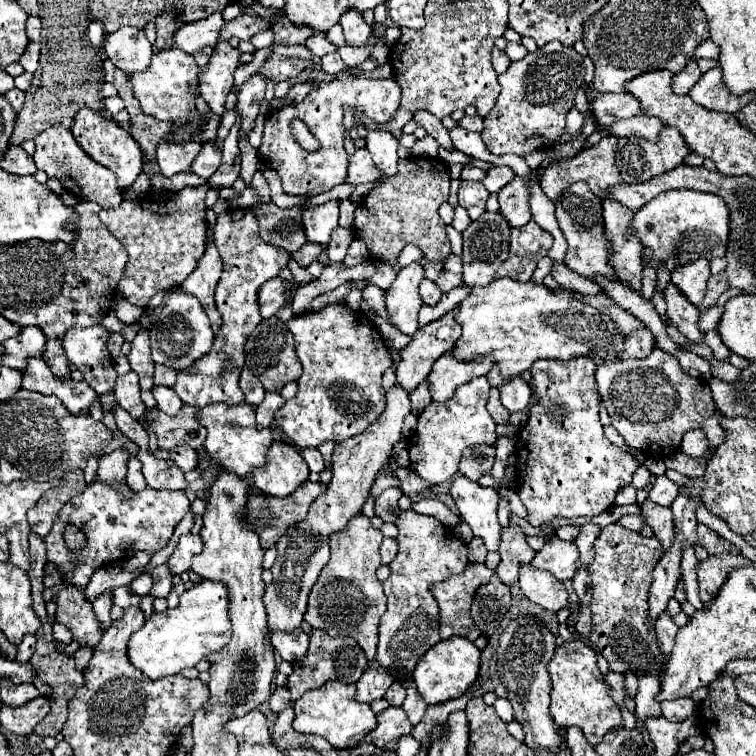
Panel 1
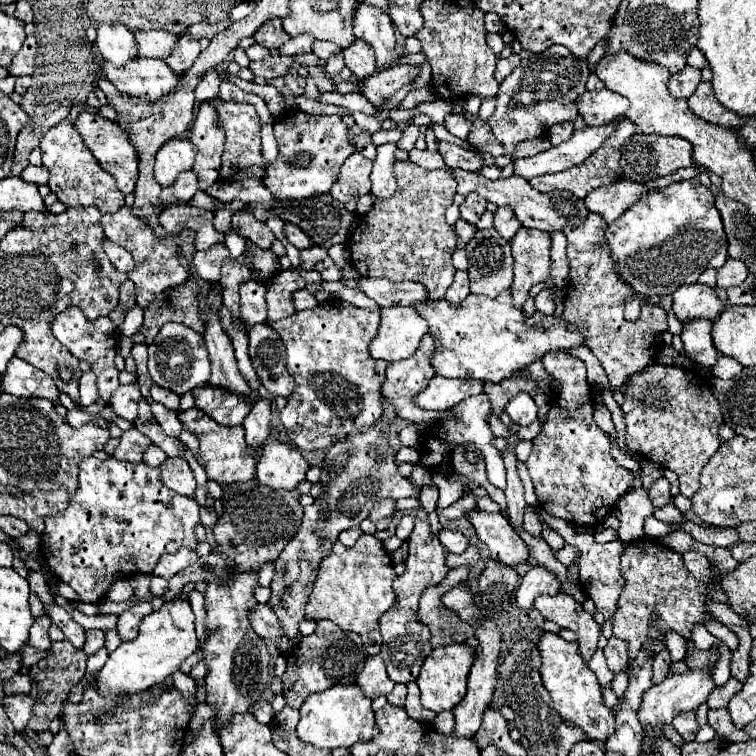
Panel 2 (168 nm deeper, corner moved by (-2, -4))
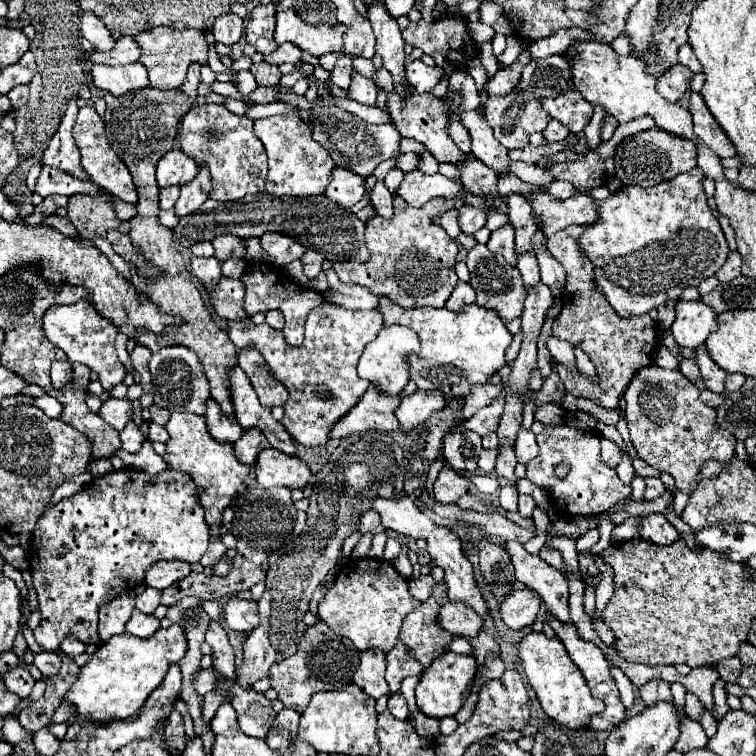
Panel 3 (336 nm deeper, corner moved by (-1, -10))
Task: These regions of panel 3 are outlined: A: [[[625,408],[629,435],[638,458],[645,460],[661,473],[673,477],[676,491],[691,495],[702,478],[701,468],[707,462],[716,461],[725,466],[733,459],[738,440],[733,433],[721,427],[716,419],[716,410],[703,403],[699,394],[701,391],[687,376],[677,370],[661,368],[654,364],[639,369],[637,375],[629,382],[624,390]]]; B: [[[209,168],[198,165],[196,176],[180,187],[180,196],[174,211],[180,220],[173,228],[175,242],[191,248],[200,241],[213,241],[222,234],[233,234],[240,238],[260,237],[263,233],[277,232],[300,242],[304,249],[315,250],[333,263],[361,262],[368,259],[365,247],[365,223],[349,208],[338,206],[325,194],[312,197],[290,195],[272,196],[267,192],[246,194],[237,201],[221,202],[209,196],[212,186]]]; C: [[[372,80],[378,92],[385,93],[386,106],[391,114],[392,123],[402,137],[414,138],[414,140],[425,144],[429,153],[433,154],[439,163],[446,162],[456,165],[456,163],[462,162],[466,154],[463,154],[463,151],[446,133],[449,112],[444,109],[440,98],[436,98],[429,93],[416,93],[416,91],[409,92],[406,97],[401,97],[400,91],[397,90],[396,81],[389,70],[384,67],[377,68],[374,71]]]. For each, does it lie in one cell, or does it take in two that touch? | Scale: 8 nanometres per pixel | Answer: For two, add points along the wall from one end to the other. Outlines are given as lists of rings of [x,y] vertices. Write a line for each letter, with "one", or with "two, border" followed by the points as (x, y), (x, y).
A: one
B: two, border (209, 196), (196, 209), (180, 217)
C: one

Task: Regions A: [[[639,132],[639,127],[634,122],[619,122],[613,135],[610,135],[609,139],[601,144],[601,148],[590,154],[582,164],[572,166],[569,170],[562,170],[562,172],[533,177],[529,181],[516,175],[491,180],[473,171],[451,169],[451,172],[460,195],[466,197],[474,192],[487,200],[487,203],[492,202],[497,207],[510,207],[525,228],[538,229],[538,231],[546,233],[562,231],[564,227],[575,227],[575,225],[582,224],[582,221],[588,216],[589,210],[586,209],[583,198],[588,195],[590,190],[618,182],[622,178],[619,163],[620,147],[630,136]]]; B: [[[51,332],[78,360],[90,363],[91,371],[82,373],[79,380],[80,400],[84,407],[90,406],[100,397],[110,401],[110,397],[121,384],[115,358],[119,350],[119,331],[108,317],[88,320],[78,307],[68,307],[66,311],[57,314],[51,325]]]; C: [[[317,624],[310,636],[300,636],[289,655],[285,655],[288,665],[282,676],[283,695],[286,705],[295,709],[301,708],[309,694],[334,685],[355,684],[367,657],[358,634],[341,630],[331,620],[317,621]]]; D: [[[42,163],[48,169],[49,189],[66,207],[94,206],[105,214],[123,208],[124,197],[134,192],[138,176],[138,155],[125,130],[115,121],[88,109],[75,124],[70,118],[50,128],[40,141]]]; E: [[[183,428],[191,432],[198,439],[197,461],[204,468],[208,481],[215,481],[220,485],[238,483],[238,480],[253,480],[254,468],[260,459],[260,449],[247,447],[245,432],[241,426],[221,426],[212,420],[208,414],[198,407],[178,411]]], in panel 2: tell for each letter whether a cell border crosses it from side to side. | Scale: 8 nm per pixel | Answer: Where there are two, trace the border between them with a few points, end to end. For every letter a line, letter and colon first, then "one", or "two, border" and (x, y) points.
A: two, border (529, 181), (530, 184), (541, 192), (567, 190), (582, 200)
B: two, border (91, 370), (96, 379), (97, 394), (99, 396)
C: one
D: two, border (75, 124), (75, 129), (83, 144), (97, 163), (115, 179), (116, 186), (125, 194)
E: one

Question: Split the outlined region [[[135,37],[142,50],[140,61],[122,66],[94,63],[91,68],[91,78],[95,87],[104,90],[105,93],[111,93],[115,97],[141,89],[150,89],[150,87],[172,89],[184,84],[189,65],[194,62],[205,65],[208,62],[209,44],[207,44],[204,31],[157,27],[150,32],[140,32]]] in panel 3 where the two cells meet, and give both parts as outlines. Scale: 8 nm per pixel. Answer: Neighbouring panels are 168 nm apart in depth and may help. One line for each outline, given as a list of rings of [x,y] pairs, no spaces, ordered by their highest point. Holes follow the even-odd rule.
[[[157,27],[150,32],[140,32],[135,37],[142,50],[140,62],[147,69],[152,88],[172,89],[182,86],[185,82],[189,65],[194,62],[205,65],[208,62],[209,44],[207,44],[204,31]]]
[[[140,61],[122,66],[94,63],[91,78],[95,87],[115,97],[151,87],[147,69]]]

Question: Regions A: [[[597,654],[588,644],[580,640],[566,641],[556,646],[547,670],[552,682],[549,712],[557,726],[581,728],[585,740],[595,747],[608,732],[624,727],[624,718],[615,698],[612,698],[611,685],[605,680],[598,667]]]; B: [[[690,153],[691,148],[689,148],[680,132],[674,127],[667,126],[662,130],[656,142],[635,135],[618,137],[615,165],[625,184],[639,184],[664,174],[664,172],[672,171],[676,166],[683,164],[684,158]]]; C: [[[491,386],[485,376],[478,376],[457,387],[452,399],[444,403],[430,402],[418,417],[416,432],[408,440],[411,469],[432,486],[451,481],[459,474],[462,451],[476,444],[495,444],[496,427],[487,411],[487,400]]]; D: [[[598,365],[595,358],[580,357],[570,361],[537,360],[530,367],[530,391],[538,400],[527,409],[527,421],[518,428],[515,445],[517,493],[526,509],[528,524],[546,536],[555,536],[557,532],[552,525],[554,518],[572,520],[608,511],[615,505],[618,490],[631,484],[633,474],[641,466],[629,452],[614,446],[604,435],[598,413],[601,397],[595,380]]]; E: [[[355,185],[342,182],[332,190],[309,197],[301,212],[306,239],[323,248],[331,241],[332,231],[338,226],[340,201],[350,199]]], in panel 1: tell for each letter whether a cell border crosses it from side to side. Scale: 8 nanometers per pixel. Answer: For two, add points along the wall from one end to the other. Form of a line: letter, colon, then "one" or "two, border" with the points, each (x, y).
A: one
B: one
C: one
D: one
E: two, border (340, 200), (330, 199), (324, 203), (304, 208)

